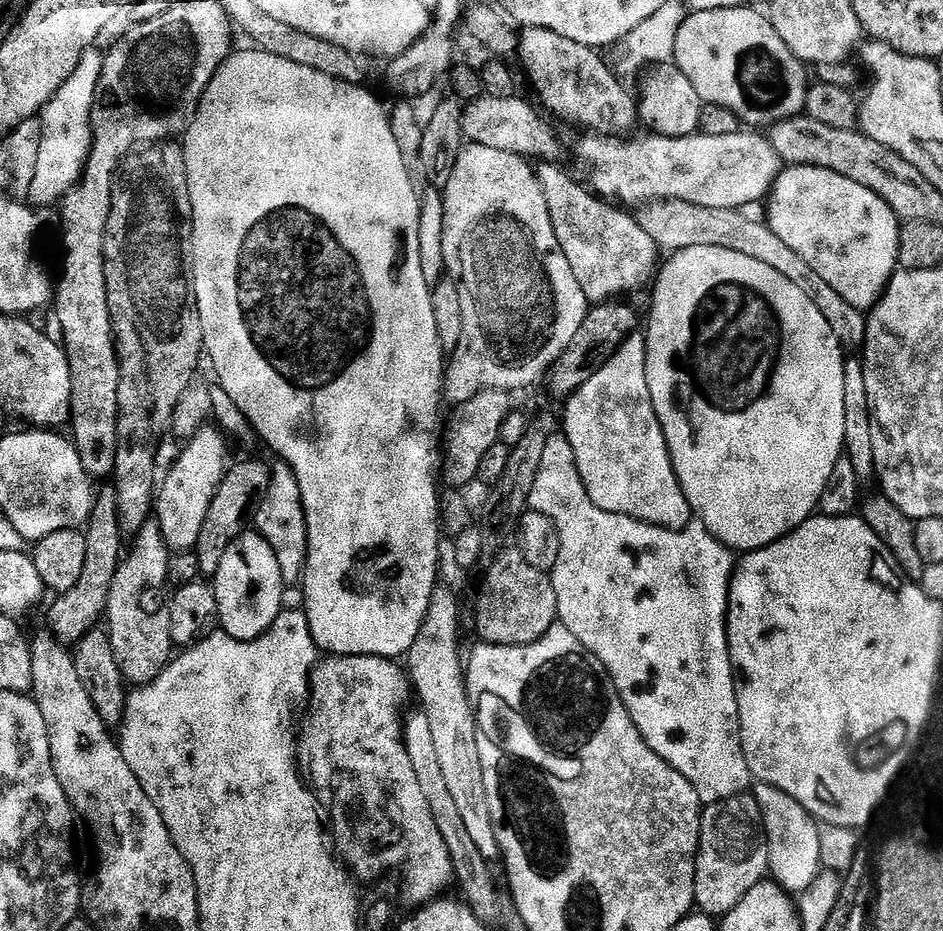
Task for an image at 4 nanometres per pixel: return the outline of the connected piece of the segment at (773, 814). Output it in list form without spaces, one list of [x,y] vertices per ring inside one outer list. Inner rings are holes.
[[[764,786],[761,789],[761,792],[758,792],[758,799],[760,809],[763,812],[763,825],[766,827],[767,835],[771,841],[769,850],[771,879],[775,880],[789,894],[803,894],[811,888],[812,884],[817,880],[817,876],[822,872],[820,855],[824,852],[824,844],[820,841],[821,825],[816,817],[811,816],[794,797],[786,794],[782,789],[771,786]]]

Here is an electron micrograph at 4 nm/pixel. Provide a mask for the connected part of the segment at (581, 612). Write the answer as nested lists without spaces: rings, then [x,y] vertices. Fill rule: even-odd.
[[[568,496],[568,508],[572,508],[572,516],[566,516],[562,512],[558,516],[564,524],[564,536],[560,539],[560,557],[550,572],[558,598],[556,615],[559,623],[570,629],[578,638],[578,642],[582,642],[586,650],[593,652],[602,661],[606,671],[611,674],[621,699],[628,707],[629,714],[640,731],[640,737],[650,746],[650,750],[657,752],[670,767],[681,772],[694,787],[708,788],[708,792],[716,792],[716,796],[724,797],[724,700],[728,700],[728,696],[732,696],[732,689],[738,686],[737,669],[728,672],[728,663],[733,660],[729,648],[730,624],[728,628],[728,599],[732,596],[732,575],[736,572],[735,558],[737,559],[733,549],[727,548],[700,522],[693,522],[687,528],[679,530],[660,528],[657,524],[635,520],[634,517],[621,512],[602,510],[589,496]],[[676,696],[684,696],[684,700],[692,696],[696,704],[684,704],[679,714],[673,714],[672,700],[676,700]]]

